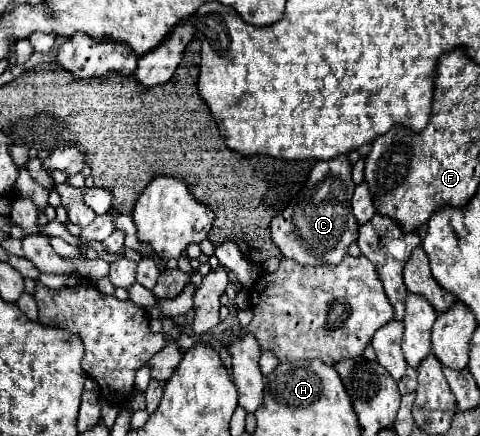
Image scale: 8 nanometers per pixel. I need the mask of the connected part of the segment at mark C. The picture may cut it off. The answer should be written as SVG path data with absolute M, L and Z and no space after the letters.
M345 155L315 163L303 191L297 195L297 203L285 207L285 211L271 221L271 239L283 257L301 265L341 263L349 245L357 241L359 235L359 227L351 211L353 191L355 187L351 181L351 165Z

